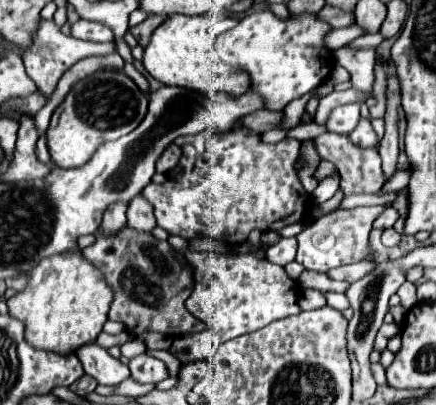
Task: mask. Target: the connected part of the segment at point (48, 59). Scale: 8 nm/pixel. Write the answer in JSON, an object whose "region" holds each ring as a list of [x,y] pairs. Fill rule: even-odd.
{"region":[[[41,19],[41,25],[37,27],[37,33],[33,33],[33,45],[29,45],[29,53],[25,53],[23,63],[25,63],[25,71],[29,73],[29,77],[33,77],[35,85],[45,93],[45,97],[49,97],[55,91],[55,85],[57,85],[59,77],[71,65],[75,65],[79,59],[91,57],[91,55],[109,55],[113,51],[115,51],[115,43],[93,43],[93,41],[73,39],[71,35],[69,37],[63,35],[59,31],[59,27],[55,25],[55,21]]]}

